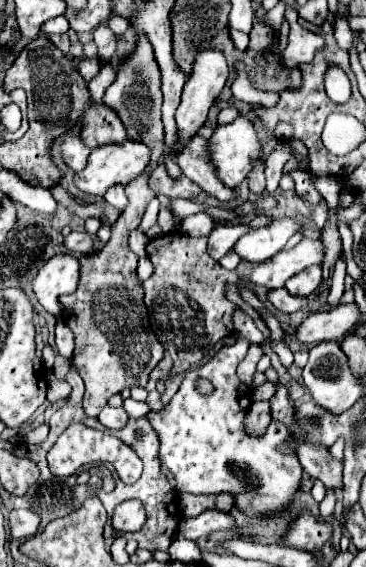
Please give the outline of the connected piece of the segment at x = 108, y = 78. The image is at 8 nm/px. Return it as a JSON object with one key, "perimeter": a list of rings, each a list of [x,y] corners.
{"perimeter":[[[103,63],[101,73],[89,83],[89,91],[91,91],[91,97],[95,99],[95,103],[101,103],[105,89],[115,81],[115,77],[117,77],[117,71],[109,63]]]}

